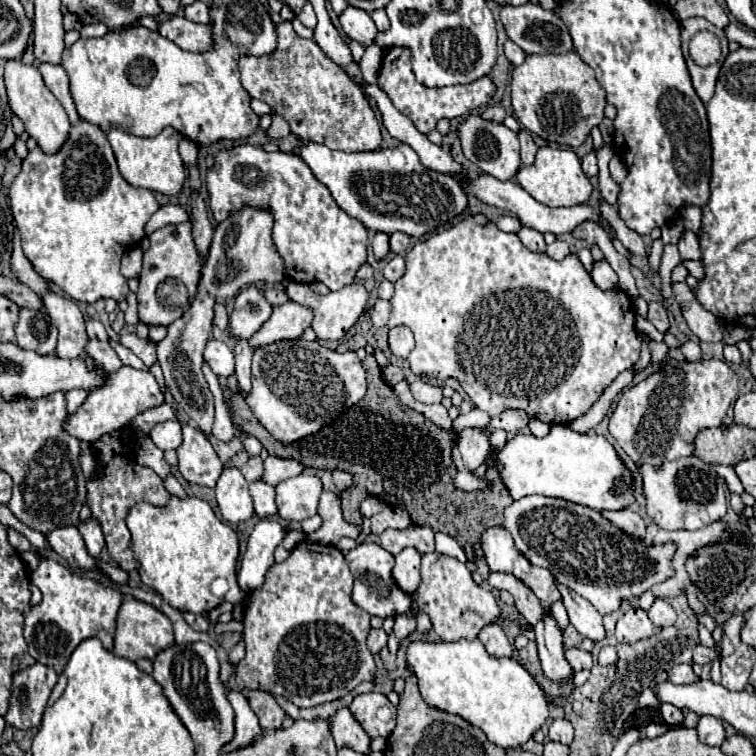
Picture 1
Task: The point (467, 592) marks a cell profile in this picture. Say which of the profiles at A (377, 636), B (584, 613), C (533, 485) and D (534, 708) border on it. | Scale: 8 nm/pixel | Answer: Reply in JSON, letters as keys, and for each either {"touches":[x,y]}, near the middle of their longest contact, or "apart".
{"A":"apart","B":"apart","C":"apart","D":{"touches":[459,639]}}

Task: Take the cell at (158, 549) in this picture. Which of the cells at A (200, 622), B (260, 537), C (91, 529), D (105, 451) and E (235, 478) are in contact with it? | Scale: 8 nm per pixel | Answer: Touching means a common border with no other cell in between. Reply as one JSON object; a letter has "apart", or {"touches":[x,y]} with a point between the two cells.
{"A":{"touches":[194,612]},"B":{"touches":[237,579]},"C":"apart","D":{"touches":[129,530]},"E":{"touches":[226,521]}}

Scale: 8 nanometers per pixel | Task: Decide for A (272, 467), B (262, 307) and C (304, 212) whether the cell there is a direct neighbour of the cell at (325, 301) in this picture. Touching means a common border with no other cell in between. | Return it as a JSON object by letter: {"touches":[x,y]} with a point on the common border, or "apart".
{"A":"apart","B":"apart","C":{"touches":[342,287]}}

